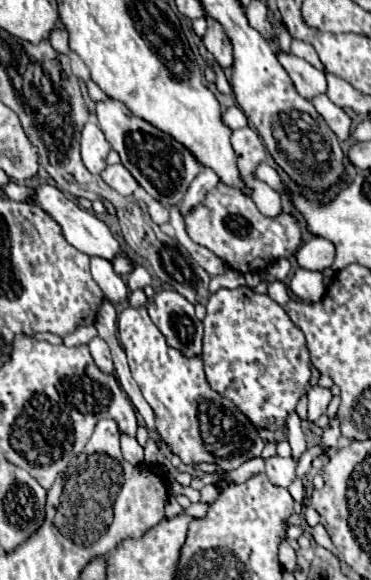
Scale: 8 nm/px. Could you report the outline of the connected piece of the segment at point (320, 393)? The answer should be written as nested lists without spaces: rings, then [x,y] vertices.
[[[313,386],[307,392],[307,400],[309,400],[309,420],[315,422],[321,414],[327,412],[327,404],[331,400],[331,392],[327,388],[321,386]]]

